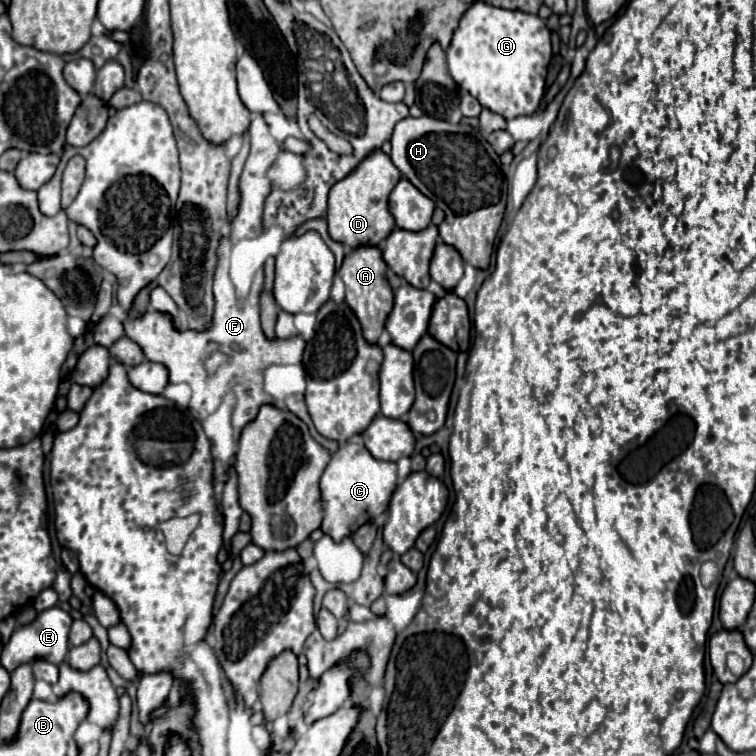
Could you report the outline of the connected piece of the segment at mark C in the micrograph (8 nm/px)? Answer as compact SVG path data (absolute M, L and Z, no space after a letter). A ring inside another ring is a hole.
M361 443L341 445L325 473L321 477L321 495L325 501L325 517L323 517L323 533L331 535L335 541L343 537L351 537L365 521L373 521L381 513L385 513L385 505L389 505L389 497L393 495L397 483L397 465L391 461L375 459Z

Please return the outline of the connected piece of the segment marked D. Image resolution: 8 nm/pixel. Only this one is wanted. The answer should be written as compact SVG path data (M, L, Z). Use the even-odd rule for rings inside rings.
M381 149L371 151L345 179L337 181L329 191L329 209L327 209L327 223L331 239L339 243L347 243L351 249L357 245L377 245L383 241L393 229L395 219L387 209L387 199L397 185L399 169L393 165L389 155Z

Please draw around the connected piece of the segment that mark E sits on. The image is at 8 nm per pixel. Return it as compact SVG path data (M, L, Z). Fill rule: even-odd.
M59 607L53 609L45 609L37 615L37 619L25 627L17 627L9 639L9 643L3 647L1 651L1 665L3 669L7 669L9 673L21 665L21 663L33 663L37 659L45 659L49 663L61 665L67 651L69 651L69 629L71 629L71 615L65 613Z

